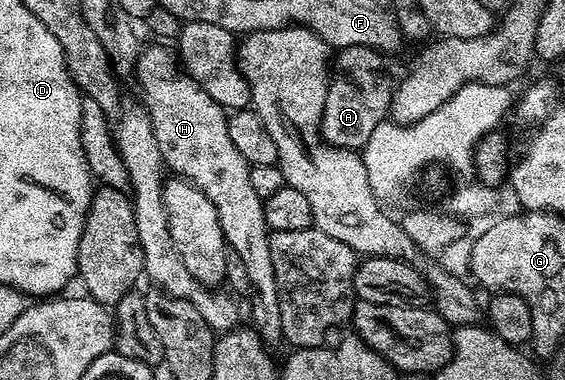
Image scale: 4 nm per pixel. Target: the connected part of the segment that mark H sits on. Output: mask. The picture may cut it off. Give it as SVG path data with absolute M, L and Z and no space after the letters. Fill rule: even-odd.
M152 42L143 47L137 59L135 82L140 83L142 103L148 109L162 150L165 169L179 179L187 180L218 210L218 226L222 226L224 243L242 258L252 287L251 327L269 350L285 343L282 334L282 310L278 302L278 282L274 278L274 258L270 258L270 229L264 213L264 201L250 186L252 168L230 142L229 113L198 82L182 71L178 56L171 47Z

